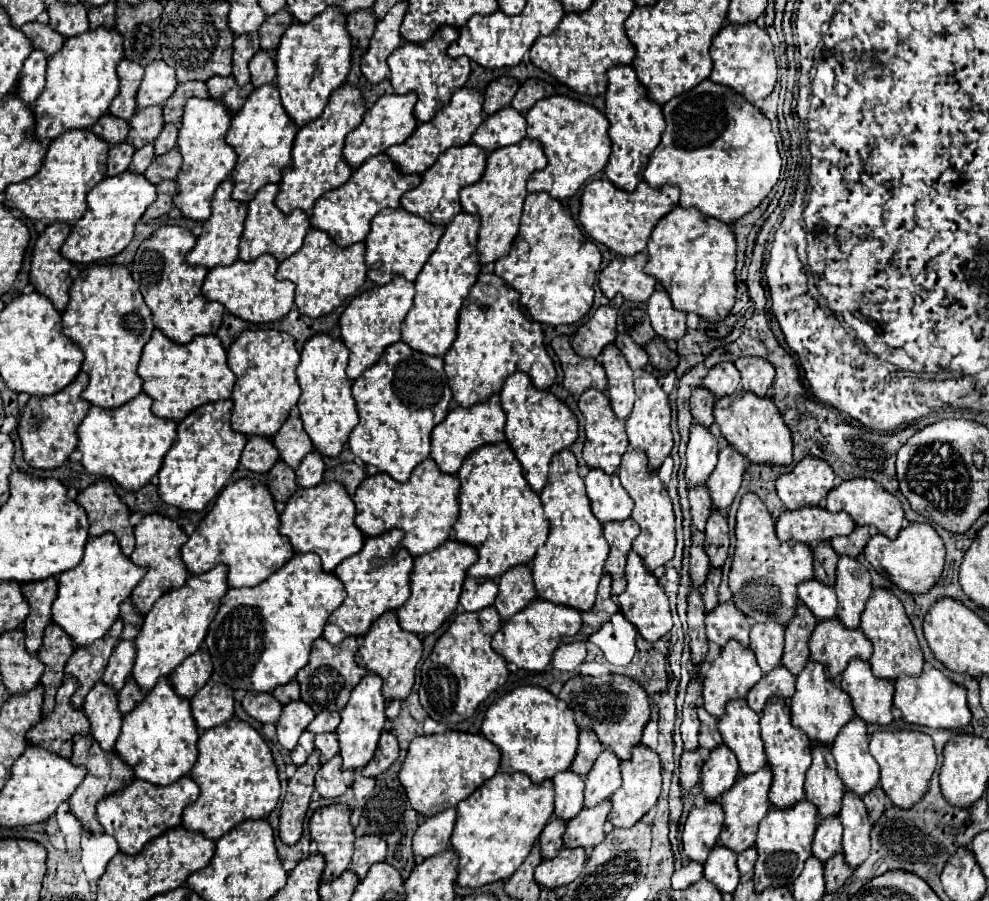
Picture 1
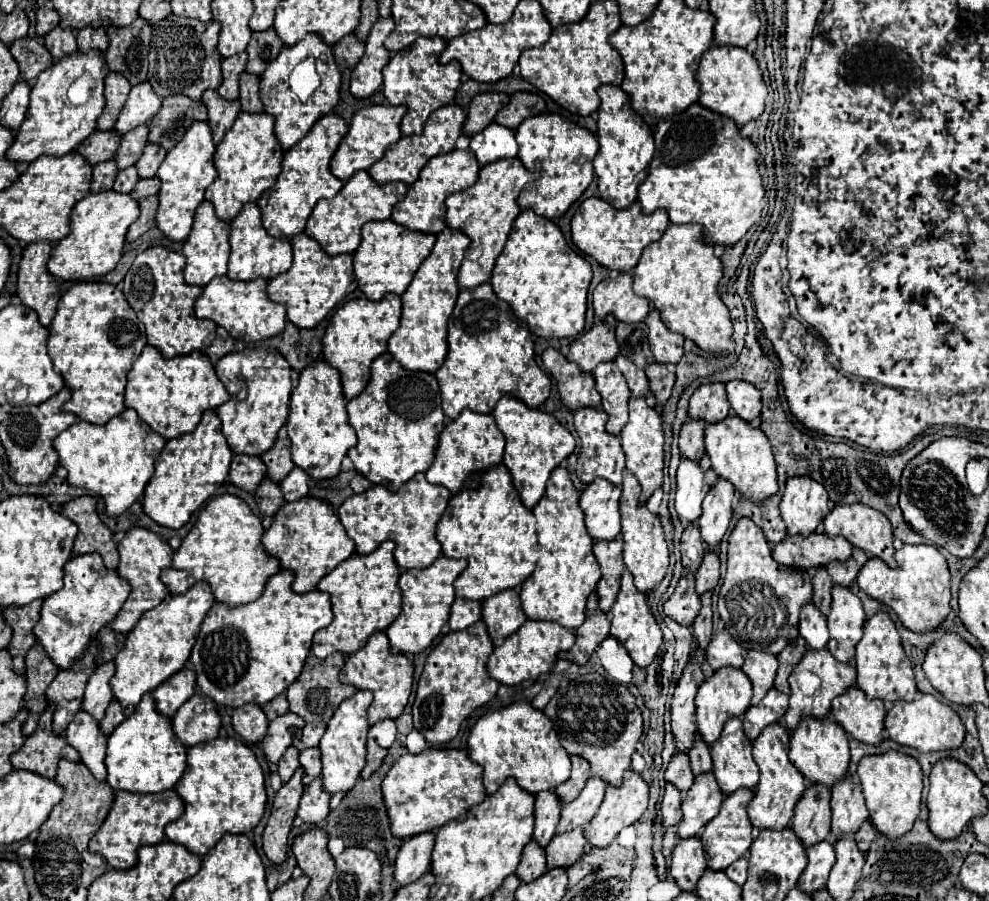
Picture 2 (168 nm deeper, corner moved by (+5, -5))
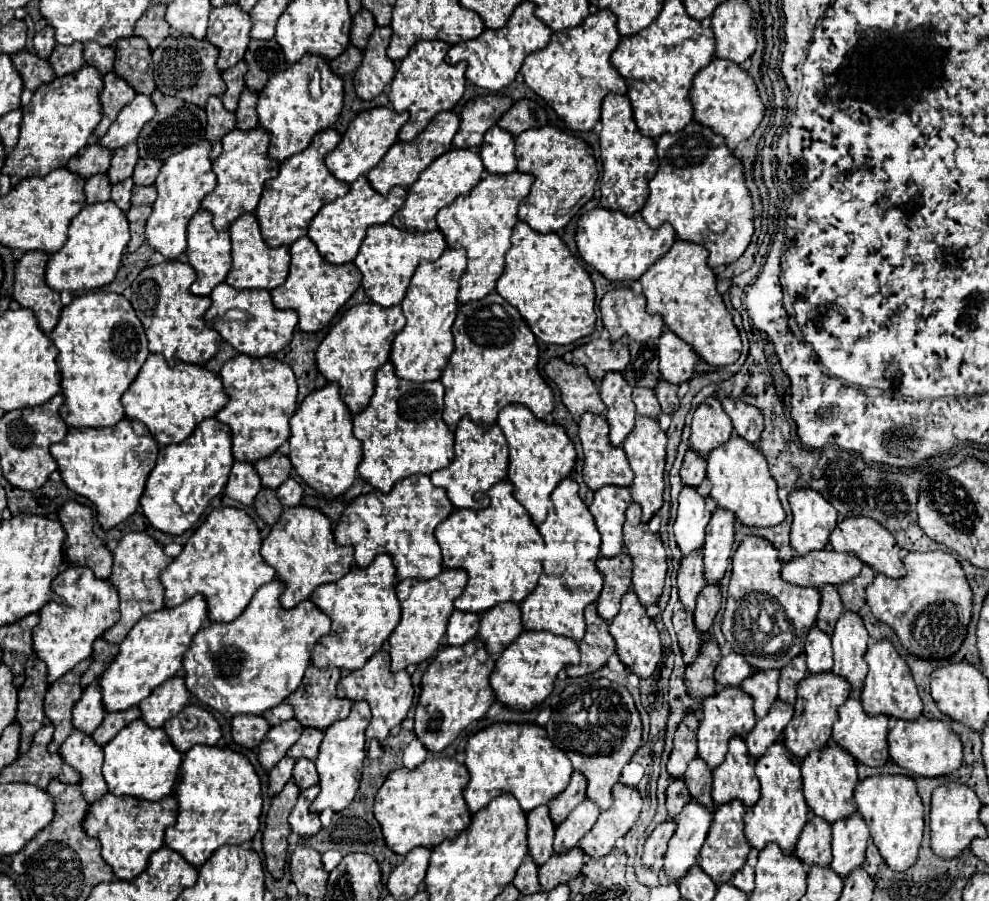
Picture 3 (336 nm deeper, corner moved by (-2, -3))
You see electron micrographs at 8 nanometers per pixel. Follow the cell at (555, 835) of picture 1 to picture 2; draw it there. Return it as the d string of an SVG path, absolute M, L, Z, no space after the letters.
M530 841L522 853L522 861L516 869L518 877L522 879L522 883L530 883L534 879L538 879L542 873L546 871L546 853L544 847L538 845L538 841Z

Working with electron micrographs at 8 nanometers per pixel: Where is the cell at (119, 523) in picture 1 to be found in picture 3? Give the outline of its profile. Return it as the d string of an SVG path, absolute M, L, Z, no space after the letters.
M67 501L57 511L57 519L61 521L67 533L67 539L63 543L65 561L69 565L87 565L97 579L107 579L111 575L113 555L103 545L103 541L91 531L91 509L77 501Z

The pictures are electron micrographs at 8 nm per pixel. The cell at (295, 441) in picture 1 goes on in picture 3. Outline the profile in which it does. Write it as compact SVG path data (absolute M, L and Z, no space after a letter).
M279 451L269 459L261 459L261 463L253 463L253 467L261 477L261 485L269 489L277 489L289 477L289 471L291 471L289 459Z

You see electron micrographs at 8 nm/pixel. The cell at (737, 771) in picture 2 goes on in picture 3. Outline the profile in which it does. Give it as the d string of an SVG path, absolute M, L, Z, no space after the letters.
M743 739L729 741L725 761L713 771L713 801L715 805L739 799L751 807L759 799L759 783L755 777L755 759L749 759Z

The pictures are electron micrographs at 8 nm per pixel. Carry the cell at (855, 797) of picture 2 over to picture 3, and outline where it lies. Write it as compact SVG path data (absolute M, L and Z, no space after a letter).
M853 813L849 823L833 825L833 871L845 879L865 861L865 849L869 845L869 829L861 823L861 815Z

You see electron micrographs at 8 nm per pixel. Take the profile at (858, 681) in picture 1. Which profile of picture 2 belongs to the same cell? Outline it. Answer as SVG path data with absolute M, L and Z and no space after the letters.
M850 687L844 695L834 697L830 717L838 721L846 733L864 743L880 743L886 737L884 731L886 707L882 699L868 699L858 687Z

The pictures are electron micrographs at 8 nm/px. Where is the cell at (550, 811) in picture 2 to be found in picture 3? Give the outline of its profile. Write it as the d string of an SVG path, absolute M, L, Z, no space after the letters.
M537 807L527 815L527 847L535 865L543 865L553 855L555 825L549 819L547 807Z

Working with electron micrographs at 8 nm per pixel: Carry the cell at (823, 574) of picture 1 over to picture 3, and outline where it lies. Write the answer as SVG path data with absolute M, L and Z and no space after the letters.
M825 587L825 591L821 591L821 609L817 615L817 627L831 637L835 623L843 615L843 611L845 607L839 599L837 587Z

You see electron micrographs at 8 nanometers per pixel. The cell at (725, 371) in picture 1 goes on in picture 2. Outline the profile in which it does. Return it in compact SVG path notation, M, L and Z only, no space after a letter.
M720 381L700 385L690 397L688 413L694 419L704 419L706 423L714 423L722 421L728 415L728 411L730 405L726 397L726 385Z

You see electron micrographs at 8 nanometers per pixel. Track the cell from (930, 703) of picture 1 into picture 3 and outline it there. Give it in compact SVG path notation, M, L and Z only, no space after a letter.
M923 715L915 723L897 719L889 731L889 757L899 767L911 771L915 777L945 777L963 765L963 745L955 733L949 731L949 721L933 721Z

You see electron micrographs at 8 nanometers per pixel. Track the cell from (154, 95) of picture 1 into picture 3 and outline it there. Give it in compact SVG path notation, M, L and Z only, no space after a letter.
M137 95L129 105L121 109L109 131L99 139L99 145L105 149L119 149L125 143L133 143L141 133L141 127L153 119L155 105L147 95Z

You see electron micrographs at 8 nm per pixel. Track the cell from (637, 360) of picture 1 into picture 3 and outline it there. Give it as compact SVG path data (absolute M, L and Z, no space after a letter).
M635 387L635 389L633 389L633 403L637 405L637 413L643 415L643 417L657 419L659 413L661 413L661 407L659 407L659 403L657 403L655 391Z

